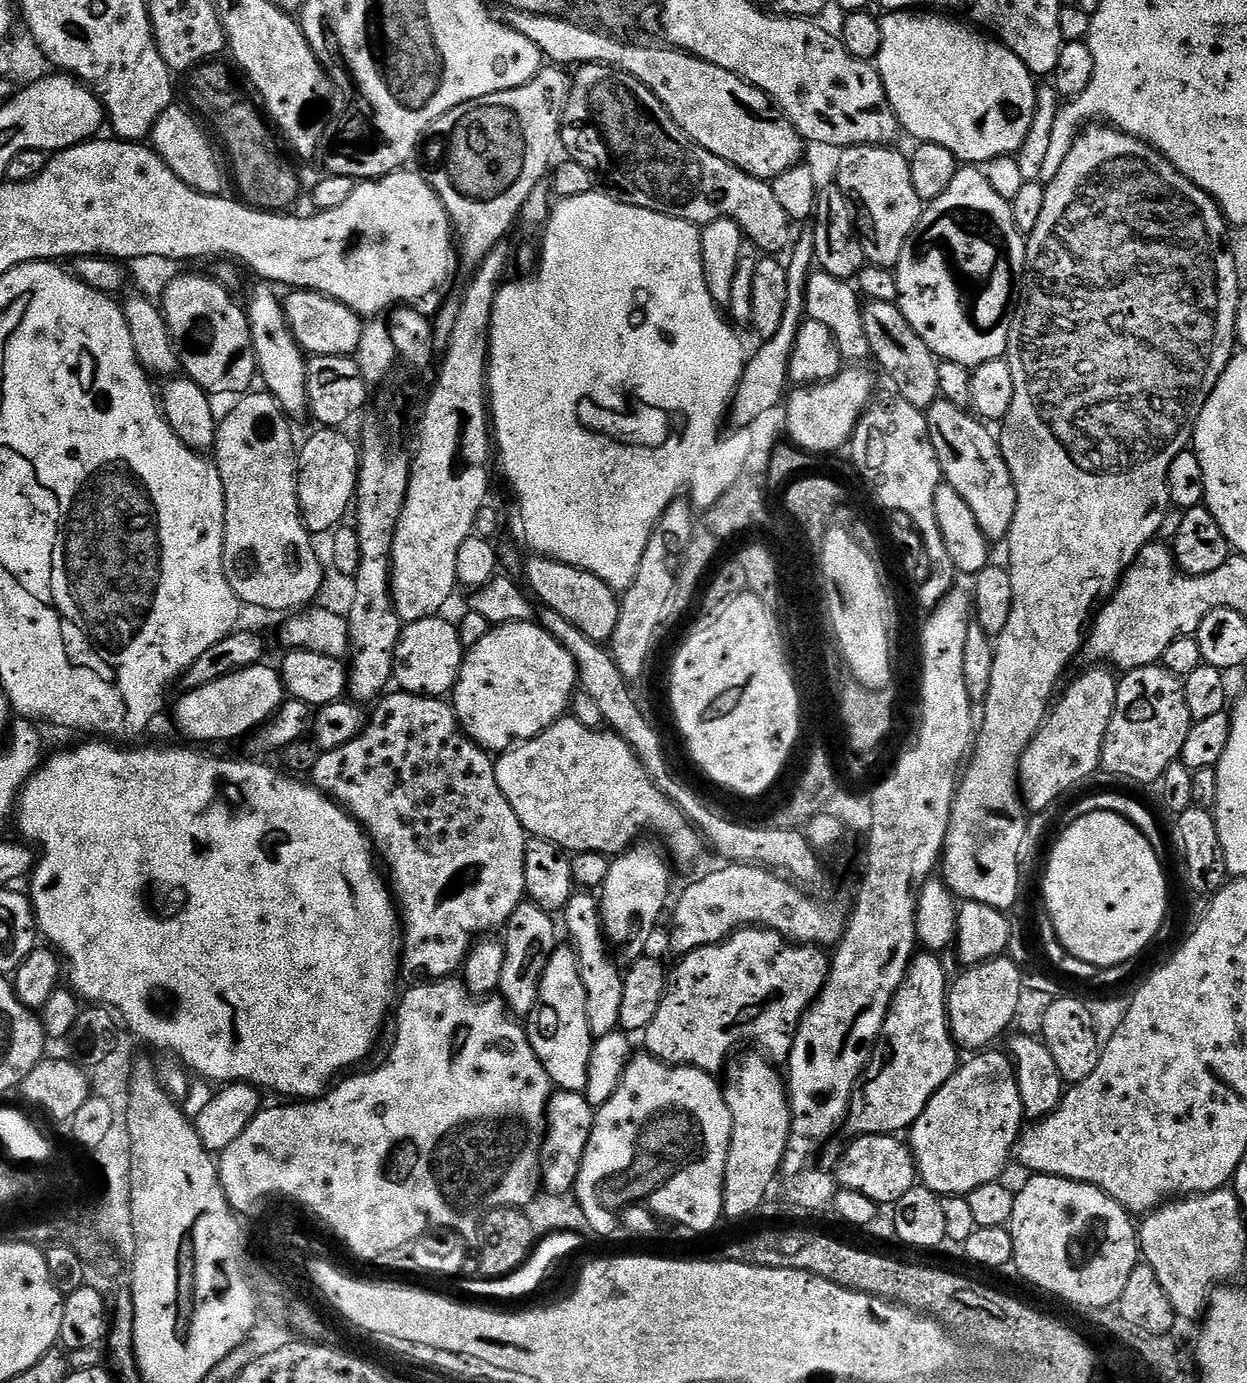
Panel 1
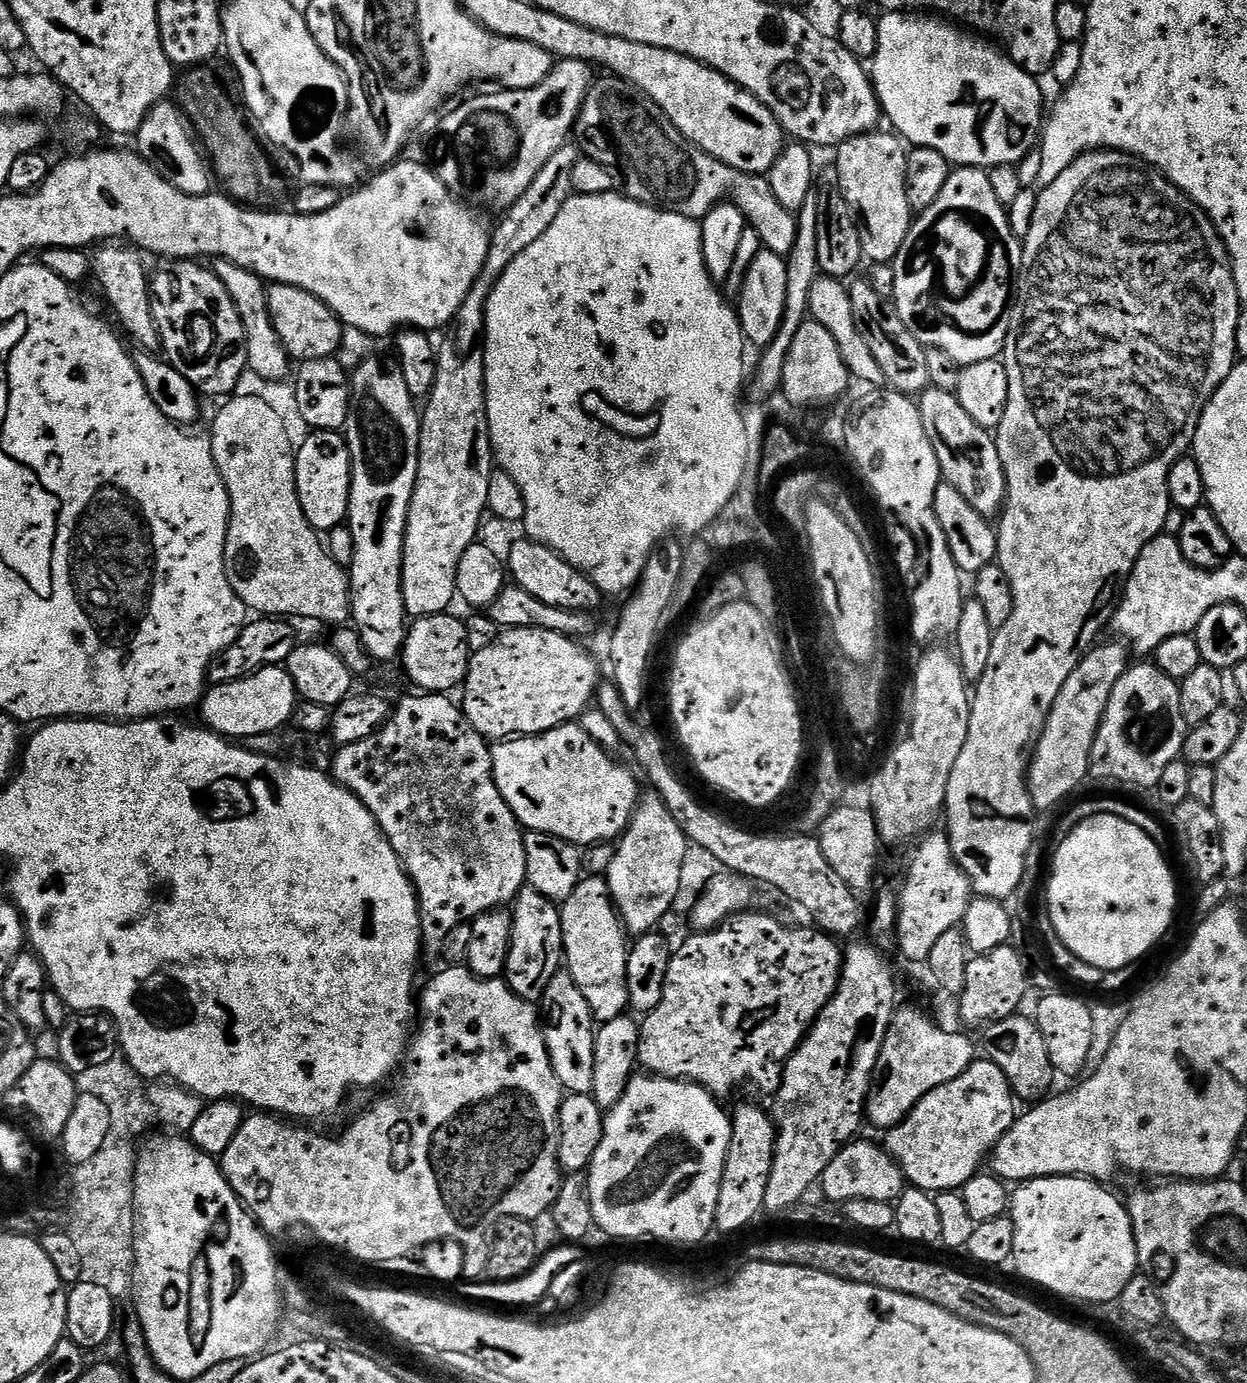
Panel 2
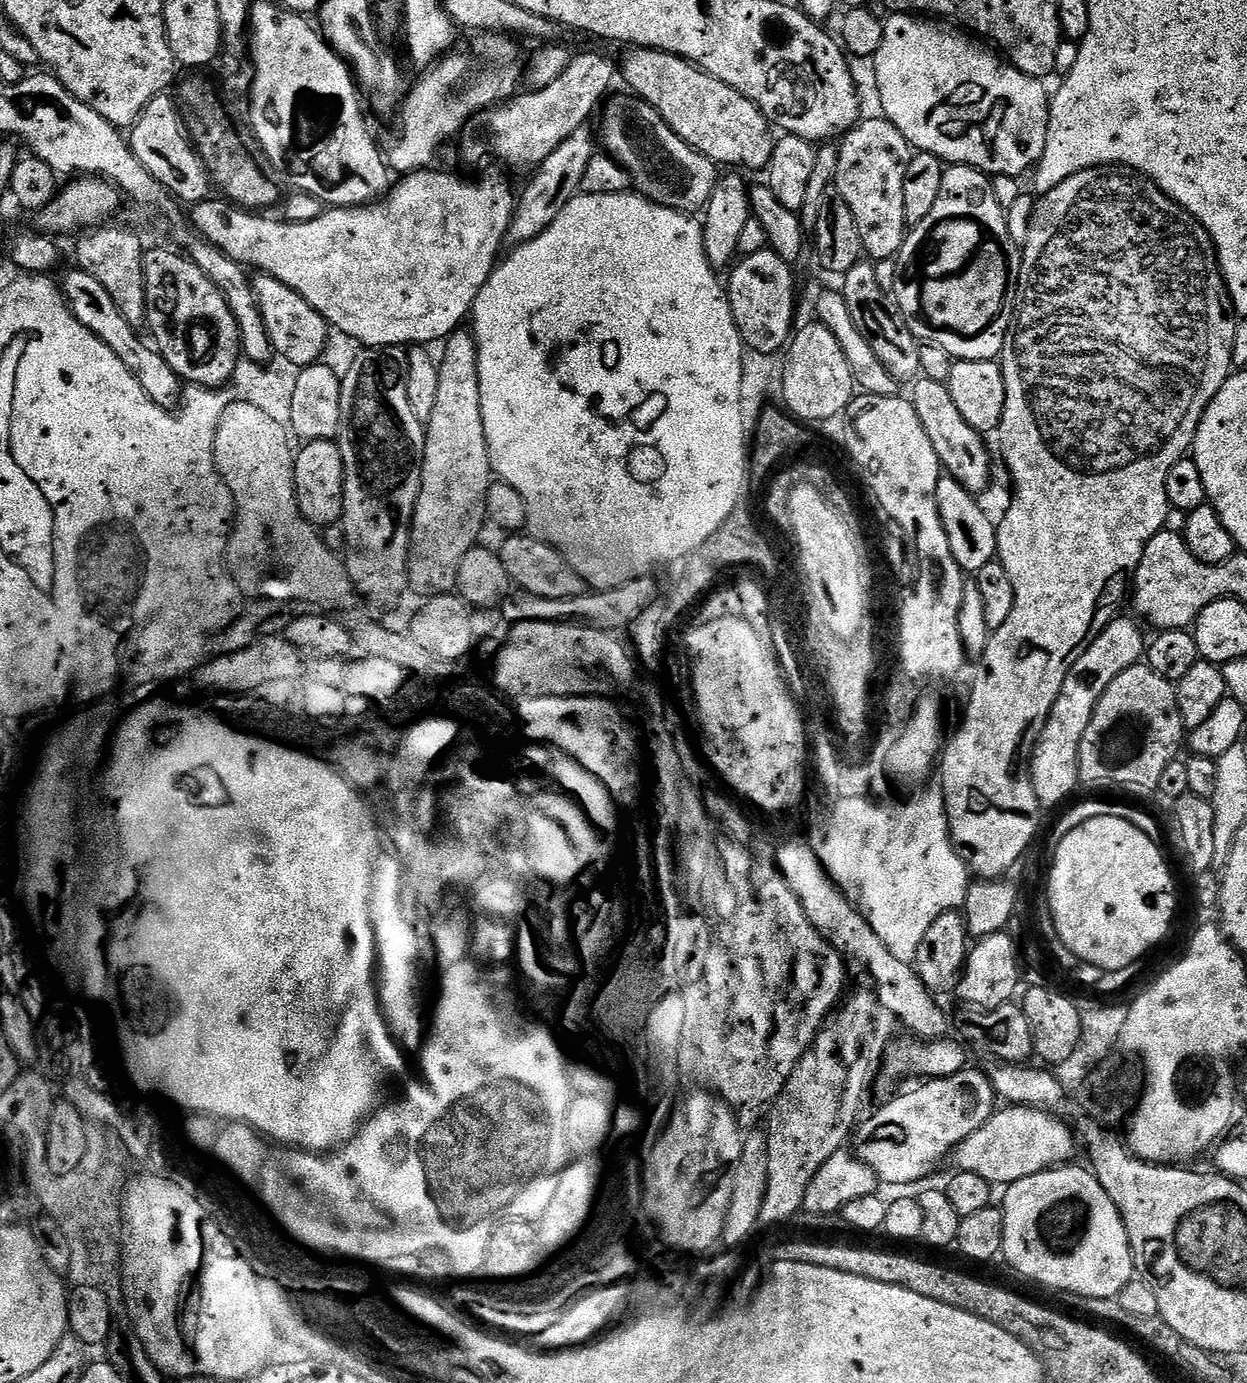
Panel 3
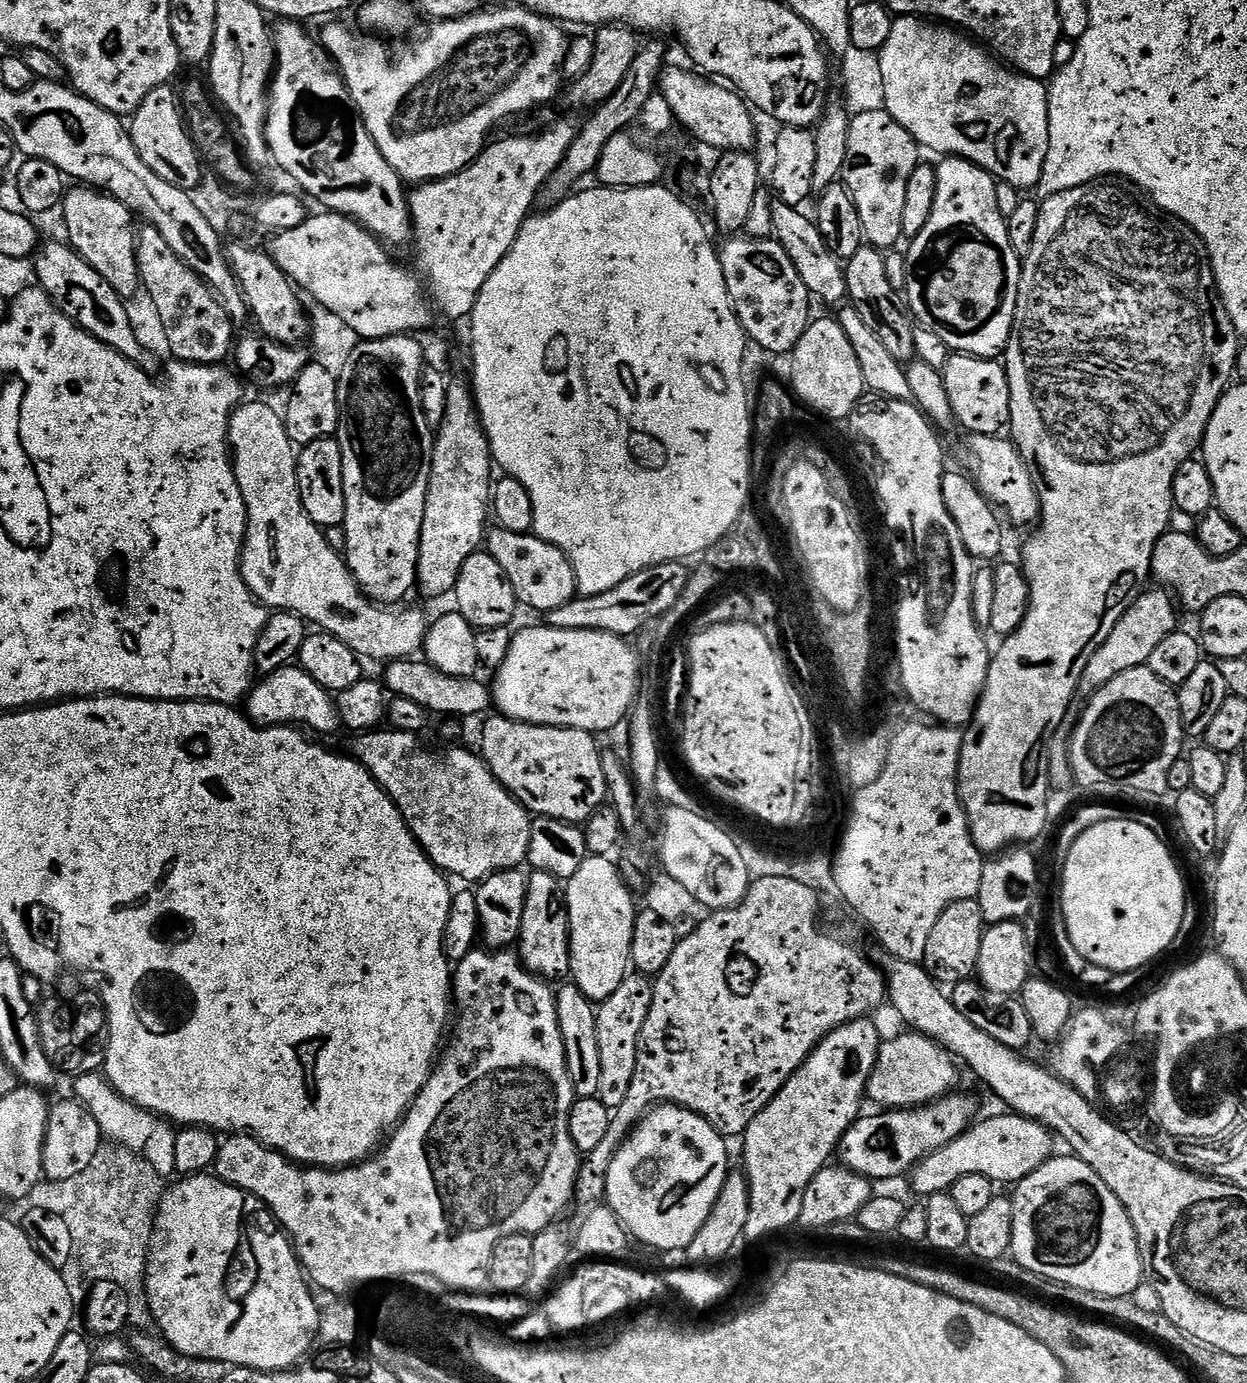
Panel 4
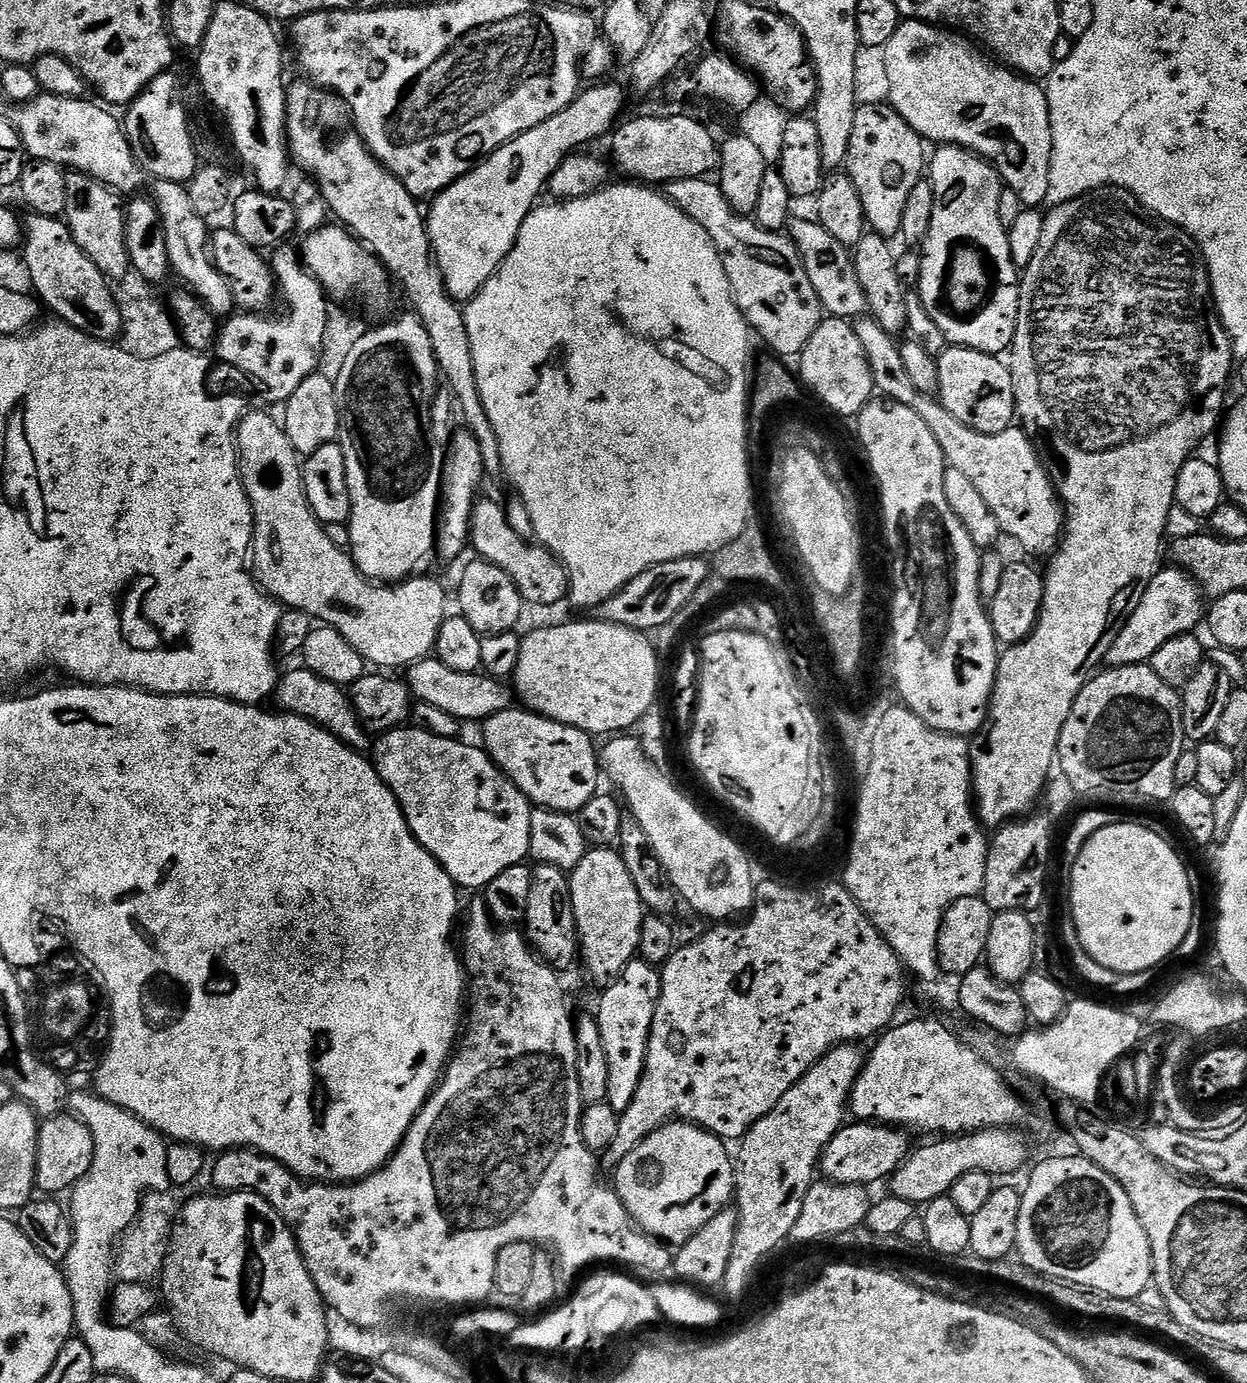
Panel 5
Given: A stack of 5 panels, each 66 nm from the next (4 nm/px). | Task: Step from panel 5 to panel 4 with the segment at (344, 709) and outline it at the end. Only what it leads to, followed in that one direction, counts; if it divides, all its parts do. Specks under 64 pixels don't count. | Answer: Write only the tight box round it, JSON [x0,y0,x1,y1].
[246,666,342,736]

